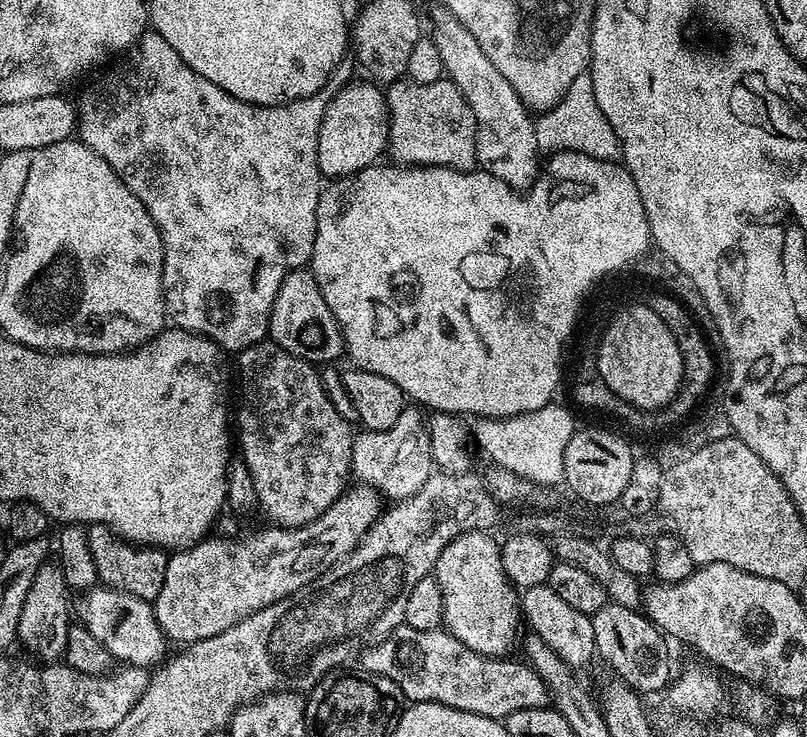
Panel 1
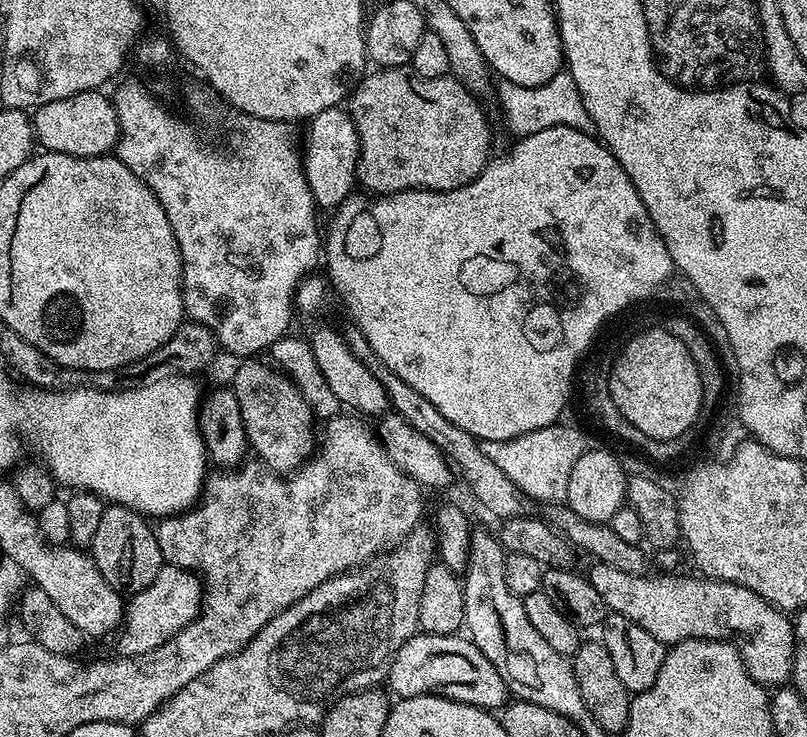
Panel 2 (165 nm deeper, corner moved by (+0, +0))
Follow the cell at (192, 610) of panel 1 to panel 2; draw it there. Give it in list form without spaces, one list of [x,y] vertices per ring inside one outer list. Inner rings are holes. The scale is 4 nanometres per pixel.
[[[168,562],[158,570],[154,582],[139,589],[133,596],[136,597],[132,601],[127,601],[122,631],[119,633],[121,636],[118,652],[121,656],[141,656],[152,652],[182,631],[200,612],[202,581],[197,573]]]

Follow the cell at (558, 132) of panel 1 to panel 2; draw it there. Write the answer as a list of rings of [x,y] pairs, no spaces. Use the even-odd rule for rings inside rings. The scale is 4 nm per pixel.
[[[567,70],[556,72],[545,84],[518,86],[504,82],[500,86],[496,92],[500,108],[504,111],[504,120],[508,123],[509,130],[516,132],[517,137],[529,136],[559,124],[586,133],[593,131],[592,119],[582,102],[582,94],[578,94],[578,86],[574,86],[574,78]]]

